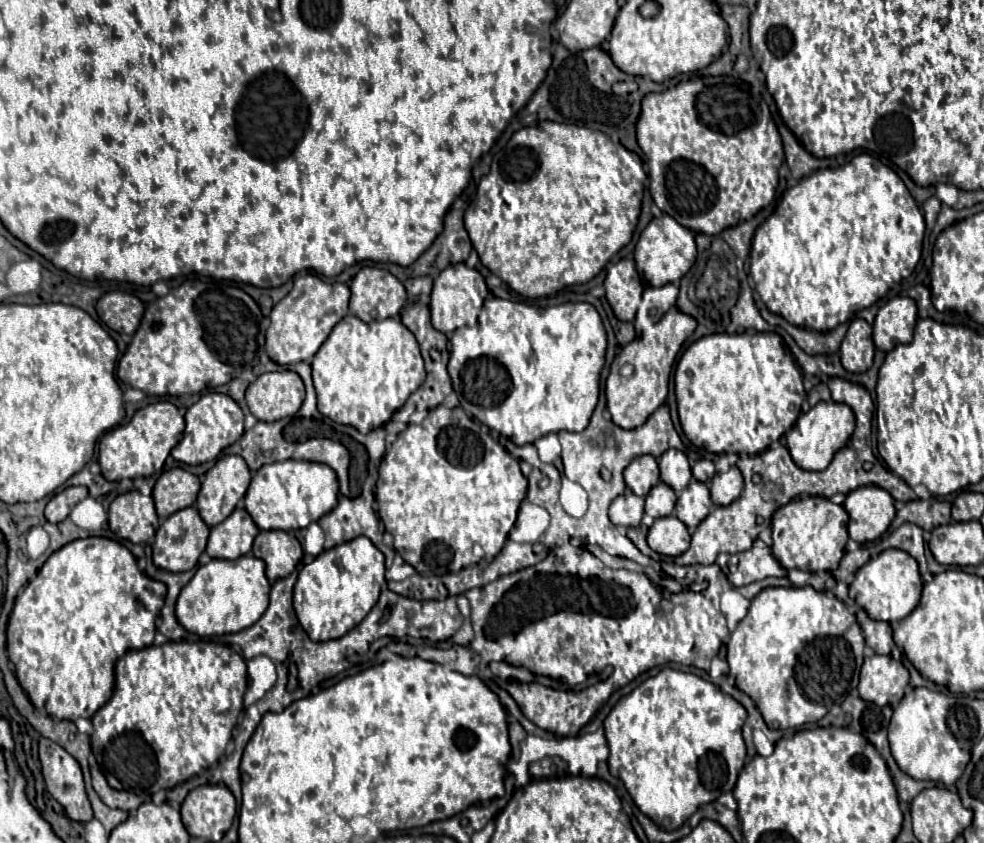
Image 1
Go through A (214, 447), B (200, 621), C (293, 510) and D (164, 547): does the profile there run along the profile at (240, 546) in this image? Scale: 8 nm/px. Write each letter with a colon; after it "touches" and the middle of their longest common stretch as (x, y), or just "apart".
A: apart
B: touches (231, 559)
C: touches (250, 516)
D: touches (207, 538)

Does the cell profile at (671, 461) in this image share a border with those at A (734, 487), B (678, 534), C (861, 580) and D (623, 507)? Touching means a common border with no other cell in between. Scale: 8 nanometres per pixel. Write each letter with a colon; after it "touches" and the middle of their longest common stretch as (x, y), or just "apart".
A: apart
B: apart
C: apart
D: apart

